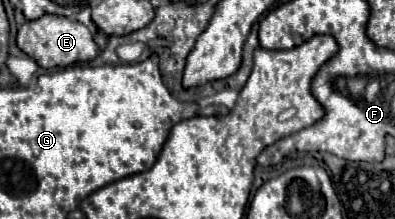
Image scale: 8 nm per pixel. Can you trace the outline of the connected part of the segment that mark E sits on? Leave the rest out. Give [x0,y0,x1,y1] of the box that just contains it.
[17,16,99,68]

